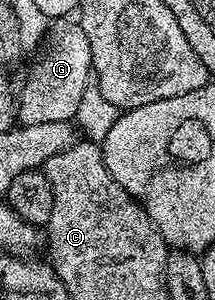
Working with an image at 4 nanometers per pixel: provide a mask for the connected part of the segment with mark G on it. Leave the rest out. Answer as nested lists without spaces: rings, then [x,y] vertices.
[[[68,17],[54,19],[46,32],[43,48],[17,96],[17,118],[22,125],[72,121],[81,102],[81,94],[91,80],[92,51],[89,38],[78,21]]]

